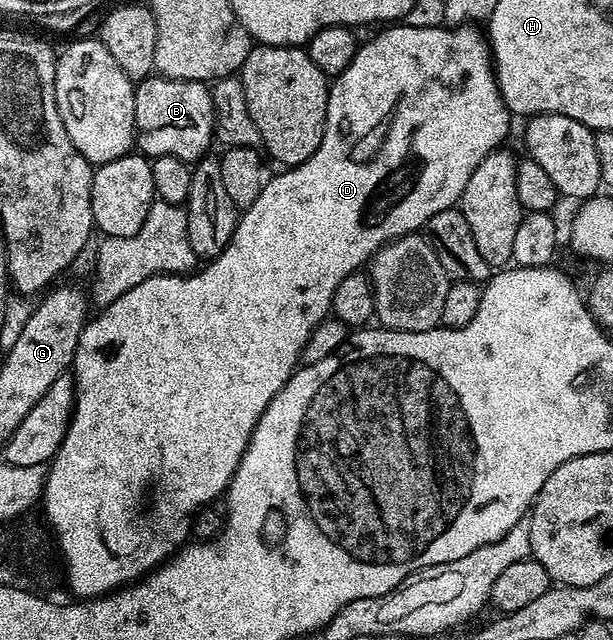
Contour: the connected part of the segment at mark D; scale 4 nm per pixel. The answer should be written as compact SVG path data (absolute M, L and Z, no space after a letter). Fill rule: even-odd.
M404 22L383 27L371 40L359 43L348 70L333 77L328 94L326 125L316 154L304 162L287 167L279 176L265 181L260 198L252 202L238 217L238 225L224 250L197 270L183 275L150 276L140 286L132 286L128 294L120 294L116 302L105 305L98 317L87 319L72 365L74 377L74 410L70 425L60 442L58 452L48 465L46 484L42 487L44 503L50 508L52 526L58 528L58 537L64 538L68 568L74 574L75 597L93 598L126 587L150 575L166 563L192 536L191 517L215 503L229 488L240 458L256 430L268 402L290 381L290 375L300 364L308 338L320 321L331 315L336 286L352 273L359 271L375 252L391 240L409 236L425 229L432 214L455 207L462 199L468 178L488 154L499 151L510 132L512 113L507 108L494 77L494 61L490 55L487 37L474 26L443 26L417 28ZM218 280L226 280L218 288Z

